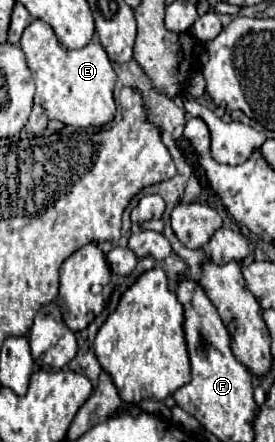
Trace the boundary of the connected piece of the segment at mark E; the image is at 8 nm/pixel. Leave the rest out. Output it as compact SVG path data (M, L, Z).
M34 20L24 30L20 48L26 54L28 68L36 82L36 98L50 120L60 120L74 128L98 128L114 118L116 106L112 92L116 72L98 38L92 38L92 42L80 50L66 50L58 44L54 30L46 22Z

